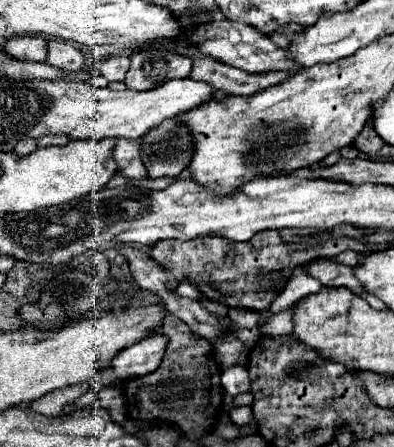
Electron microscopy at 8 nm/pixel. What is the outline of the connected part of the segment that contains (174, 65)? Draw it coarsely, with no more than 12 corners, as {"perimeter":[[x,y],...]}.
{"perimeter":[[162,48],[130,56],[126,88],[188,78],[192,60]]}

